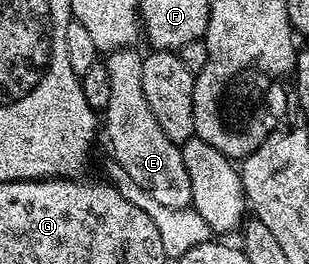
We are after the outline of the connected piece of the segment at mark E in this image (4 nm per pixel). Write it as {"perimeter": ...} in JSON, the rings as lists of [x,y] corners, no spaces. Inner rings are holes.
{"perimeter":[[[121,49],[109,52],[105,56],[104,62],[108,69],[109,88],[112,93],[108,97],[108,105],[104,112],[104,131],[110,138],[110,151],[114,154],[116,162],[122,166],[122,171],[162,209],[181,211],[191,206],[192,184],[189,181],[188,169],[184,167],[181,159],[182,149],[179,144],[172,142],[168,137],[164,137],[164,131],[152,117],[152,109],[148,109],[148,101],[144,101],[144,69],[142,68],[143,56],[137,55],[134,49]]]}

